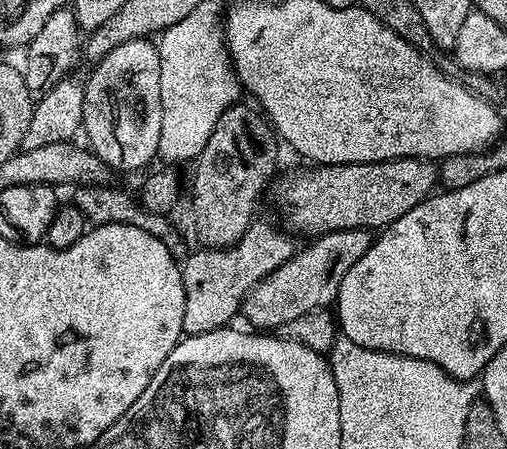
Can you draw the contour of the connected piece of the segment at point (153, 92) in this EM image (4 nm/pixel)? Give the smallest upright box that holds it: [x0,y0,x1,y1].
[82,38,162,172]

